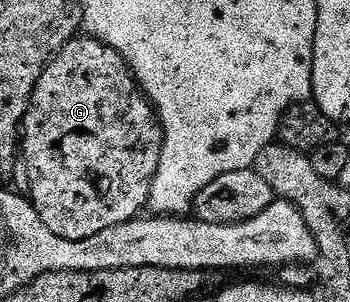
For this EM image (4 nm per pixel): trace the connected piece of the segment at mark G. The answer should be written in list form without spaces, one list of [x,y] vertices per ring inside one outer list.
[[[77,36],[71,38],[55,58],[44,67],[42,76],[34,88],[32,107],[26,112],[22,127],[22,156],[30,168],[30,188],[32,193],[30,201],[35,206],[38,216],[42,216],[42,224],[54,232],[54,236],[62,236],[66,240],[86,240],[90,236],[98,236],[98,232],[106,232],[106,228],[114,228],[118,224],[131,222],[141,213],[140,209],[148,206],[148,197],[154,176],[158,172],[158,164],[164,147],[164,130],[160,127],[160,120],[156,107],[144,97],[143,90],[136,82],[132,70],[122,60],[114,48],[110,48],[105,42],[99,42],[96,38]]]

